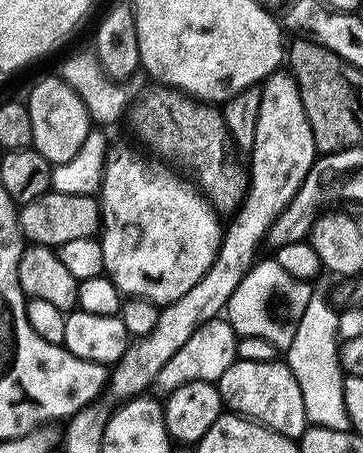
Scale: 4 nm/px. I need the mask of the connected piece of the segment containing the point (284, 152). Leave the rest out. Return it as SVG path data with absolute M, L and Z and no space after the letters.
M288 70L273 71L265 77L260 90L259 122L255 126L255 142L251 149L253 168L251 164L249 187L240 208L232 217L233 222L224 229L217 258L203 278L195 282L187 294L183 294L183 298L161 308L155 328L140 337L126 350L123 358L112 365L110 372L113 373L109 376L110 401L128 402L140 397L145 386L156 379L167 358L171 358L171 354L175 354L175 350L179 350L179 346L191 338L199 325L214 319L220 313L217 311L220 308L222 311L228 305L231 294L246 274L246 265L250 263L248 260L252 258L253 251L266 239L277 216L291 203L293 195L301 189L309 172L315 168L319 153L293 73Z

